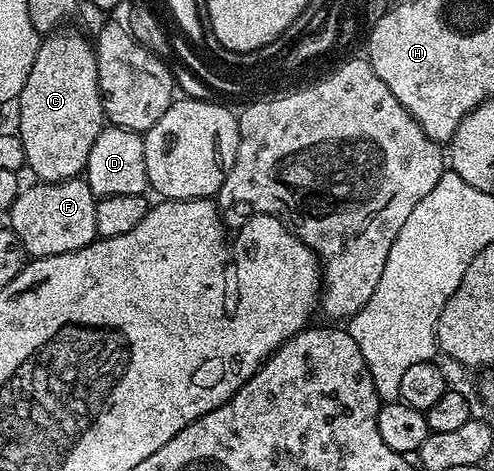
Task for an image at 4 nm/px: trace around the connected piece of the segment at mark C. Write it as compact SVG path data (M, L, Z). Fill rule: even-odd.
M57 30L41 39L38 54L34 54L34 66L26 74L26 86L22 86L18 97L20 104L20 128L18 135L24 151L27 171L32 171L37 181L53 184L63 180L75 180L87 169L90 149L98 134L106 127L106 117L100 87L98 86L98 62L91 39L76 32Z

